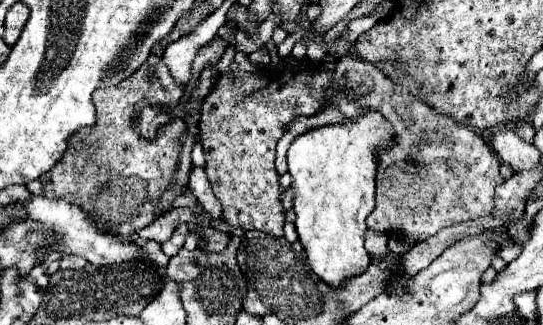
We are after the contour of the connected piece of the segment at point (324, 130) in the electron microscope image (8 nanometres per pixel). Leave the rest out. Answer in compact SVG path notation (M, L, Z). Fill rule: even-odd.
M365 111L345 125L325 125L297 137L287 151L289 175L293 177L291 187L295 191L293 193L293 211L297 217L295 229L307 253L309 267L319 279L323 279L331 287L341 287L349 277L365 273L371 265L369 253L363 247L363 235L367 231L365 219L375 207L375 153L377 147L389 143L391 137L393 129L381 117L381 113Z

